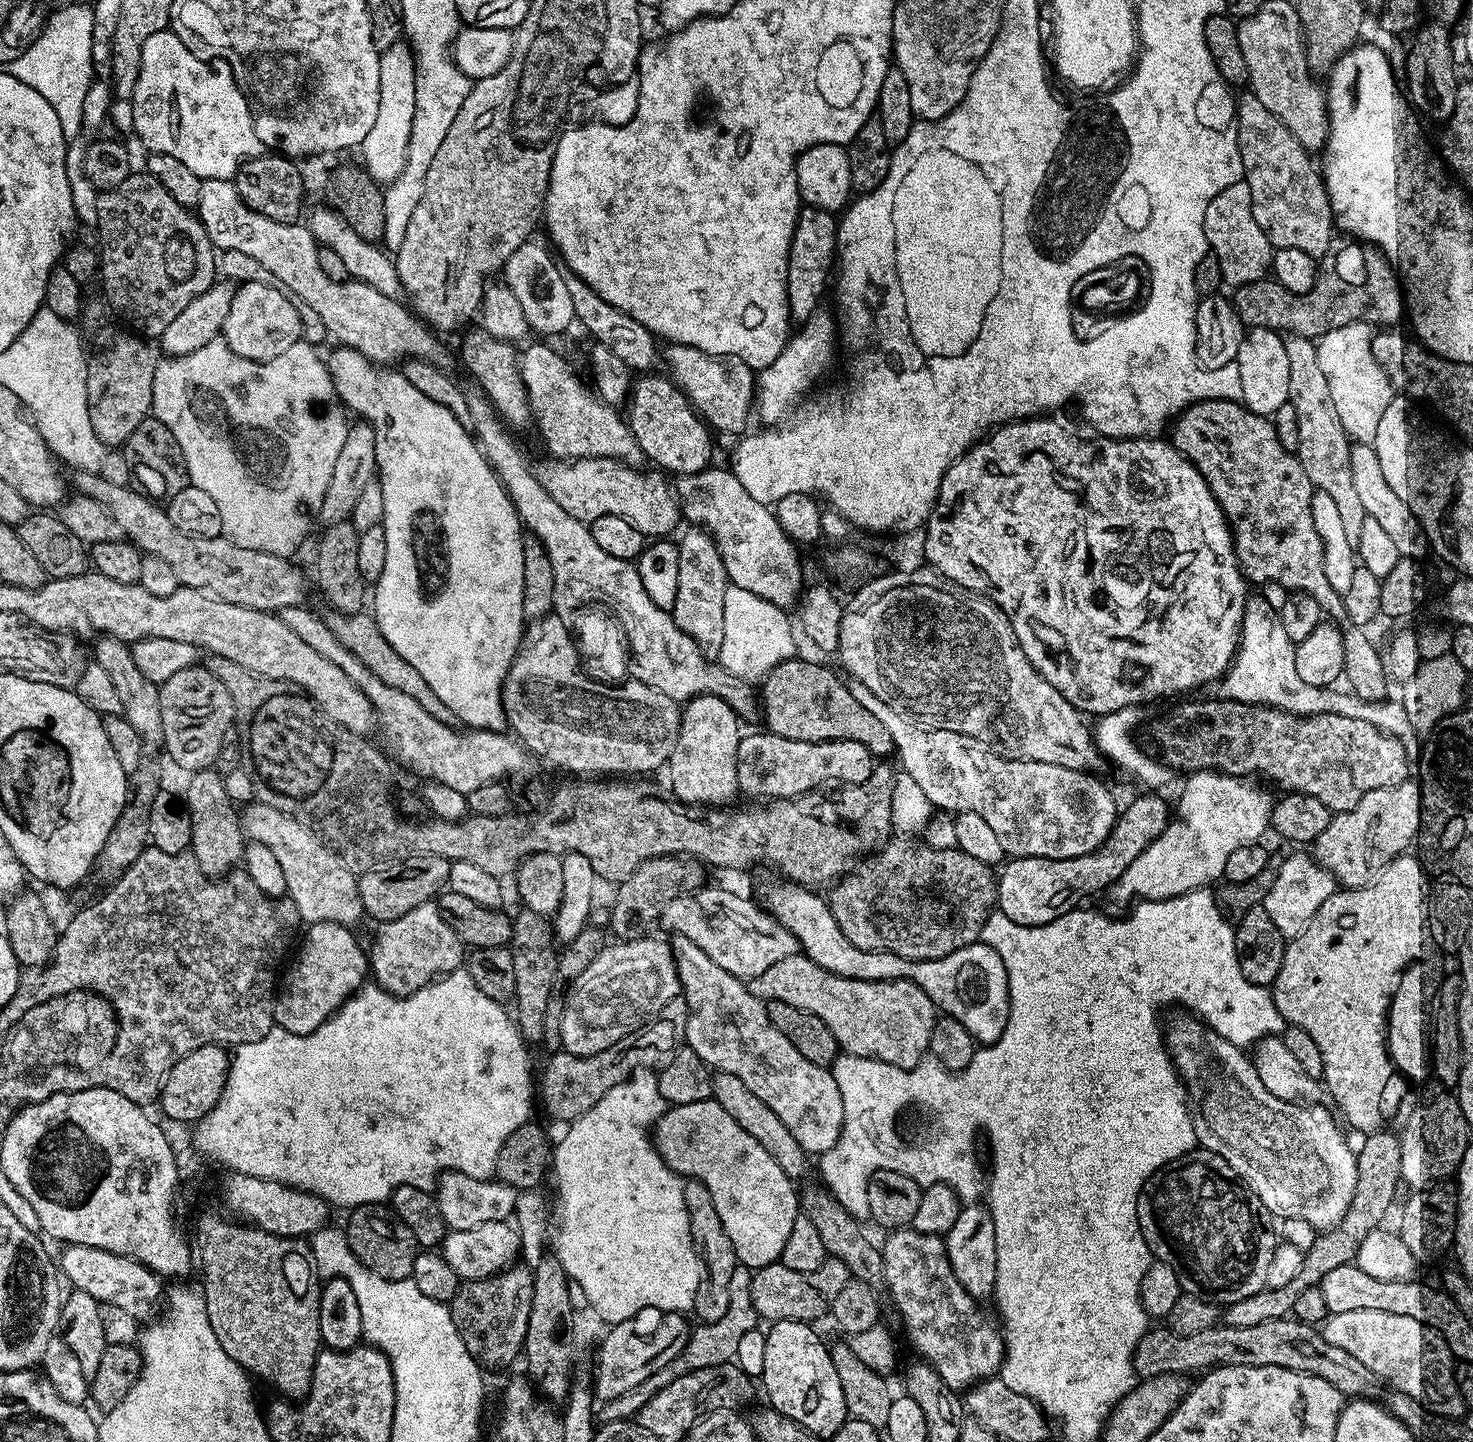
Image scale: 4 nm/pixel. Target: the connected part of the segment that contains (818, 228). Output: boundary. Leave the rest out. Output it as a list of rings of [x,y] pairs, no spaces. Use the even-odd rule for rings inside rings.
[[[801,207],[798,222],[788,251],[788,270],[786,272],[786,294],[788,295],[788,314],[793,321],[809,320],[821,307],[820,299],[824,291],[829,291],[830,277],[838,260],[836,230],[838,220],[835,215],[821,208]]]

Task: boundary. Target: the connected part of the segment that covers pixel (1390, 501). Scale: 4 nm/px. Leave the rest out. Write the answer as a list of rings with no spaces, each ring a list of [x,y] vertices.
[[[1352,444],[1350,474],[1354,478],[1358,499],[1364,507],[1364,515],[1374,518],[1385,528],[1386,535],[1394,541],[1398,554],[1402,558],[1424,558],[1424,555],[1429,555],[1428,537],[1425,536],[1410,506],[1406,506],[1406,502],[1402,502],[1402,498],[1398,498],[1398,494],[1390,490],[1390,482],[1386,482],[1385,476],[1382,475],[1382,465],[1378,463],[1378,454],[1371,444]]]

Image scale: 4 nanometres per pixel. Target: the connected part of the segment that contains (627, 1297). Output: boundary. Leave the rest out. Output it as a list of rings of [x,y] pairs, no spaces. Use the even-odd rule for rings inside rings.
[[[637,1068],[629,1080],[624,1080],[618,1086],[614,1086],[614,1090],[610,1090],[610,1094],[603,1096],[593,1108],[586,1110],[586,1114],[582,1114],[567,1125],[568,1133],[561,1138],[557,1148],[555,1145],[554,1155],[550,1160],[550,1176],[551,1179],[556,1179],[556,1217],[552,1220],[551,1255],[562,1262],[569,1281],[578,1289],[579,1295],[581,1292],[588,1299],[589,1306],[605,1320],[605,1325],[608,1326],[627,1324],[633,1319],[631,1316],[636,1316],[639,1312],[646,1311],[647,1308],[657,1308],[657,1313],[660,1314],[691,1313],[698,1294],[698,1286],[704,1278],[704,1268],[700,1265],[700,1256],[696,1253],[696,1243],[693,1242],[690,1234],[690,1214],[684,1193],[685,1177],[670,1170],[670,1166],[666,1166],[666,1162],[660,1157],[650,1139],[650,1130],[655,1129],[657,1122],[666,1110],[666,1102],[658,1090],[656,1078],[657,1073],[653,1069]]]

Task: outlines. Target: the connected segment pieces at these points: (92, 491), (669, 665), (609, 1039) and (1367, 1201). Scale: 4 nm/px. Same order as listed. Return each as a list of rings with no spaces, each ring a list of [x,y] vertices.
[[[81,470],[76,476],[77,493],[96,499],[118,520],[123,535],[141,552],[162,558],[170,565],[178,582],[185,588],[197,588],[254,610],[278,614],[283,608],[295,608],[305,603],[308,580],[300,568],[295,568],[287,556],[266,554],[262,550],[246,550],[223,535],[198,538],[178,530],[170,522],[167,511],[157,501],[132,486],[114,486],[95,472]]]
[[[583,522],[552,524],[552,532],[560,532],[560,536],[552,536],[552,540],[541,540],[540,545],[546,550],[546,554],[550,554],[554,575],[563,578],[564,575],[574,574],[581,583],[611,593],[618,616],[628,616],[627,628],[632,628],[632,636],[626,640],[627,651],[630,653],[627,675],[631,679],[642,682],[677,702],[687,702],[700,695],[714,695],[728,703],[741,721],[747,722],[755,716],[757,719],[757,689],[755,692],[752,689],[755,687],[749,681],[736,677],[719,663],[711,664],[708,661],[711,659],[696,640],[676,625],[671,611],[654,606],[650,594],[646,594],[646,586],[642,586],[642,578],[633,561],[606,554],[606,550],[601,550],[598,542],[594,542],[591,527]]]
[[[643,936],[609,943],[585,973],[567,985],[561,1024],[563,1051],[575,1056],[598,1054],[598,1050],[606,1050],[606,1046],[614,1046],[628,1033],[644,1027],[666,1002],[681,995],[671,947],[665,941]]]
[[[1381,1130],[1369,1132],[1361,1140],[1364,1141],[1361,1142],[1360,1148],[1358,1144],[1356,1152],[1358,1182],[1344,1220],[1338,1222],[1338,1226],[1323,1229],[1317,1235],[1314,1246],[1310,1246],[1310,1250],[1304,1253],[1302,1271],[1298,1274],[1298,1278],[1294,1278],[1294,1282],[1281,1288],[1265,1287],[1264,1291],[1250,1298],[1242,1298],[1238,1302],[1227,1305],[1222,1312],[1222,1320],[1227,1327],[1258,1326],[1258,1322],[1285,1319],[1291,1313],[1294,1301],[1298,1298],[1298,1294],[1302,1294],[1302,1290],[1317,1287],[1322,1282],[1322,1278],[1326,1278],[1326,1274],[1330,1274],[1330,1270],[1334,1270],[1337,1266],[1353,1263],[1358,1254],[1358,1246],[1362,1246],[1366,1234],[1370,1234],[1385,1223],[1384,1215],[1391,1210],[1392,1203],[1396,1200],[1396,1191],[1402,1188],[1400,1137],[1395,1131]]]

